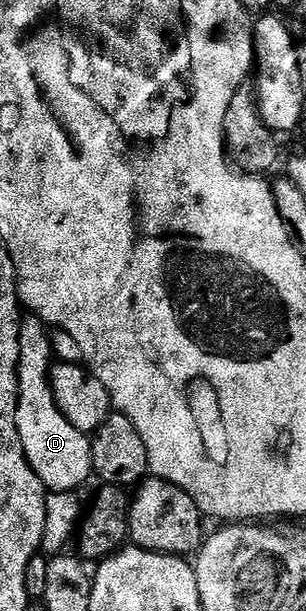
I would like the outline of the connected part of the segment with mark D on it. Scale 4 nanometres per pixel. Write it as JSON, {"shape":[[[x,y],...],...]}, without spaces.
{"shape":[[[28,315],[20,323],[20,354],[18,355],[18,411],[16,426],[26,451],[26,459],[34,467],[34,475],[51,492],[79,490],[92,472],[92,442],[89,434],[78,431],[54,403],[52,367],[54,356],[49,326],[39,317]]]}

